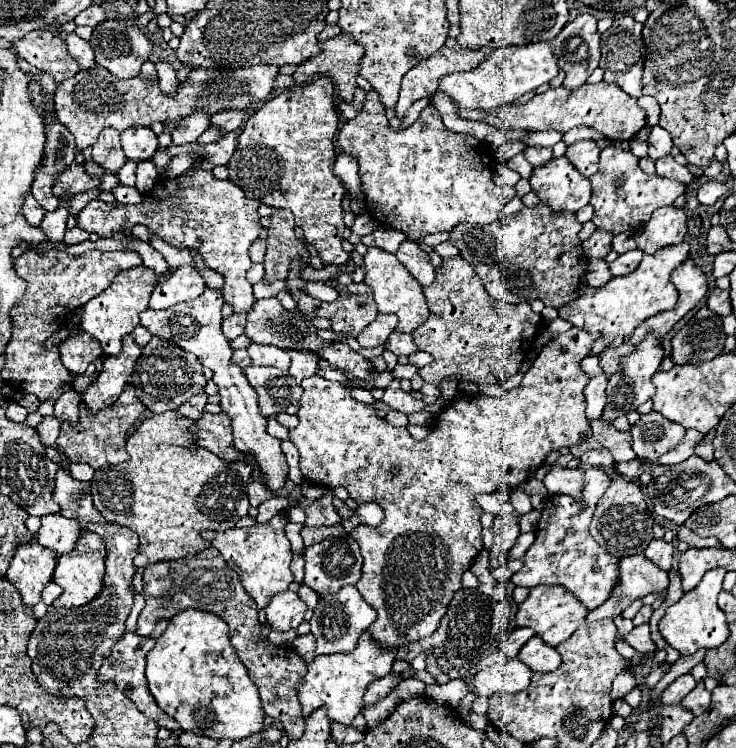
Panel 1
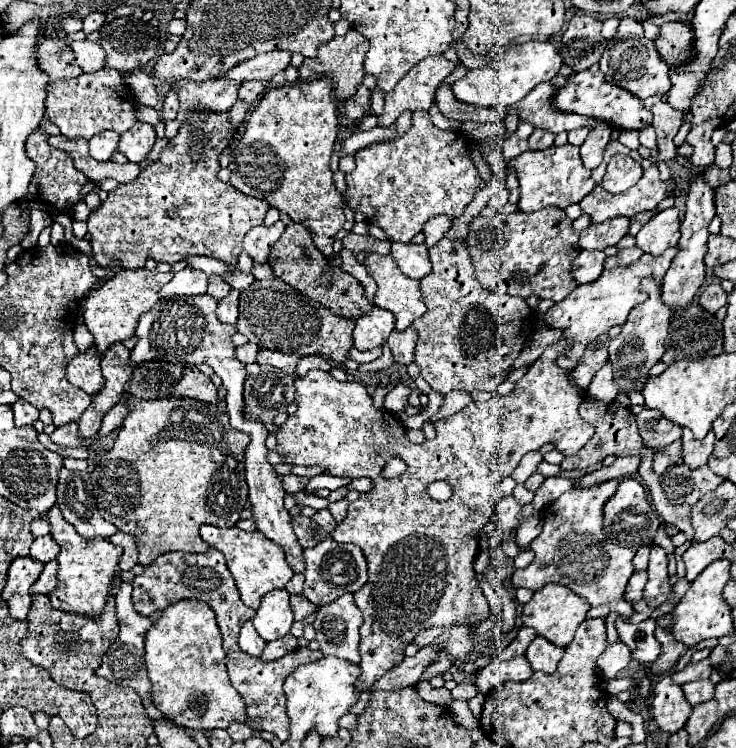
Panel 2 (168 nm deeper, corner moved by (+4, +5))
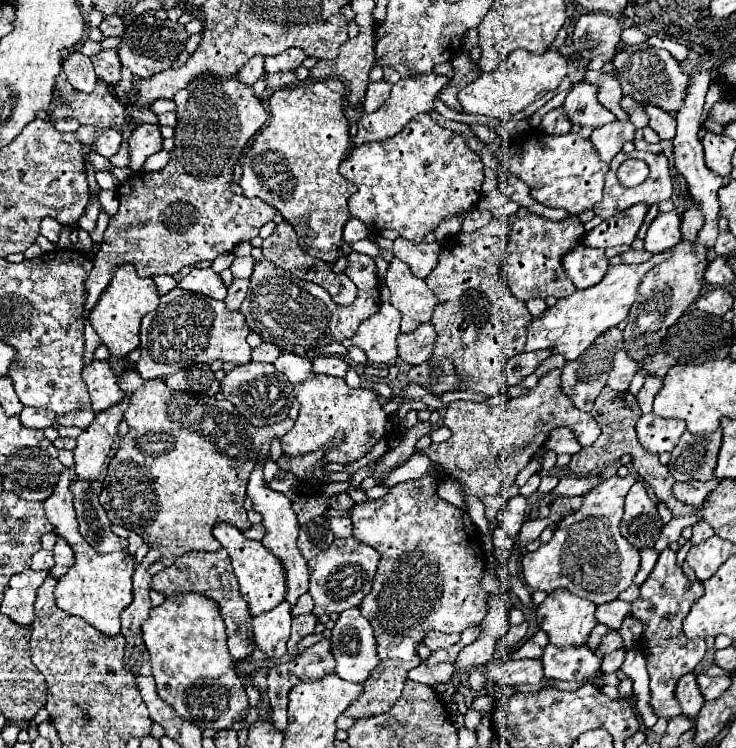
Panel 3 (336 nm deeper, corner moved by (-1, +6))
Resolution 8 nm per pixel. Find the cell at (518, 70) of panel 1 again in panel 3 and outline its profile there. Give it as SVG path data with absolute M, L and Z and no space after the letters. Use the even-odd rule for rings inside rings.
M513 51L497 71L479 73L475 81L457 93L457 99L465 113L507 121L511 115L523 111L529 103L545 97L549 91L555 91L565 77L567 61L559 51L545 51L541 55L529 51Z

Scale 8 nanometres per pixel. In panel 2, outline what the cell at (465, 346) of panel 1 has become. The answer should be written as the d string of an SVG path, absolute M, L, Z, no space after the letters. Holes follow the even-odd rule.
M442 238L430 248L430 262L432 272L420 280L428 312L412 322L420 336L414 352L420 376L440 394L452 390L492 392L534 332L532 310L524 298L498 296L480 286L464 240Z

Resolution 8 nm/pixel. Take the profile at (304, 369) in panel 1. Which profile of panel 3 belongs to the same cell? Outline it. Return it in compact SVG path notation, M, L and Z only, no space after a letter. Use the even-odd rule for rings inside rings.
M315 357L313 359L313 373L327 373L333 377L345 377L349 365L339 357Z

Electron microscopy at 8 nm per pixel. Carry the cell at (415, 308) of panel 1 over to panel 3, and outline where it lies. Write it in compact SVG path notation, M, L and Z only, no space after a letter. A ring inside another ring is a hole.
M397 257L389 263L385 285L391 291L391 303L401 311L401 331L411 333L419 323L431 319L431 313L437 305L435 295L427 289L427 283L415 277L409 267Z

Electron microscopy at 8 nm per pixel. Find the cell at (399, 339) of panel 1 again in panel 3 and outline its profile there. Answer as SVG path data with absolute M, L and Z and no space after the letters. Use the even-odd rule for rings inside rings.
M421 323L413 333L405 335L401 333L397 337L399 345L399 359L403 359L409 365L417 365L429 359L431 349L435 341L435 329L431 323Z

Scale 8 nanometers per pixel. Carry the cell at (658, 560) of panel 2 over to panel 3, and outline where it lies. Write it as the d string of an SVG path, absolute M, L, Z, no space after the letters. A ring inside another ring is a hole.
M665 549L661 551L657 565L653 567L647 581L641 585L641 597L635 599L631 605L631 615L645 623L643 637L639 641L639 649L647 655L647 671L651 675L651 705L655 715L665 719L675 717L681 713L679 703L675 701L675 685L677 679L695 669L695 665L705 655L705 641L703 639L687 639L683 635L681 623L687 617L691 605L701 597L703 587L693 585L683 571L675 565L675 551Z

